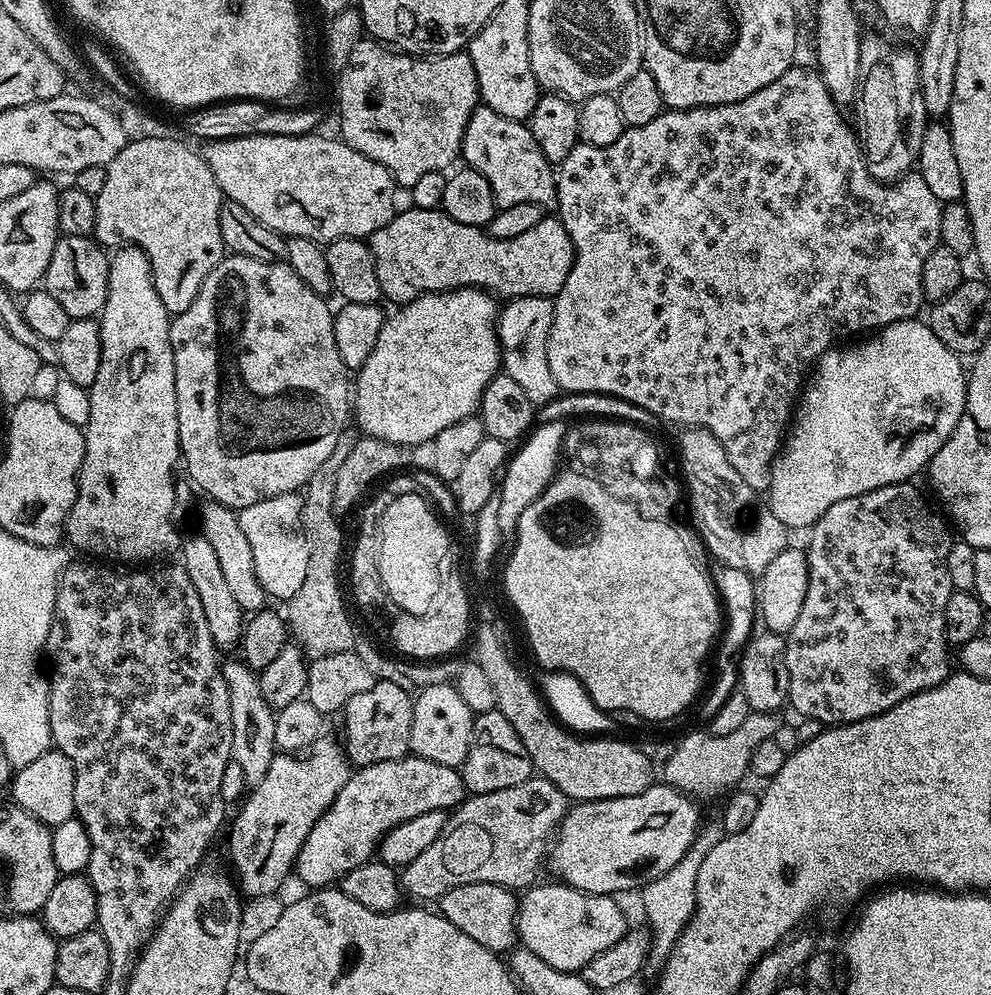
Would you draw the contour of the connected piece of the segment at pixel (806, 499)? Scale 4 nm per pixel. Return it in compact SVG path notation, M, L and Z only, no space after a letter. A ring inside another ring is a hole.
M923 319L887 324L868 339L872 338L861 348L833 346L815 361L814 371L795 409L790 435L772 463L766 493L767 511L772 512L785 529L811 529L818 518L822 518L834 502L842 502L842 498L854 498L882 486L911 481L919 472L921 475L964 416L968 393L966 364L957 353L938 342Z

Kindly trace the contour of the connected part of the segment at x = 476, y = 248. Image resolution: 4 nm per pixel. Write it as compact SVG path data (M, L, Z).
M408 206L405 212L404 209L397 211L392 220L386 222L386 226L382 226L372 233L370 247L374 254L374 266L378 270L380 295L385 301L388 299L392 306L408 304L424 292L453 292L455 288L483 288L485 292L491 292L497 298L515 298L517 296L547 296L552 298L562 290L562 286L570 274L570 266L574 266L574 258L576 257L570 234L566 234L566 226L562 226L562 222L552 214L545 215L544 220L538 222L538 226L533 226L531 230L526 230L526 234L518 234L518 238L494 238L484 228L466 226L466 222L458 222L454 218L450 218L440 208L418 208L415 206Z

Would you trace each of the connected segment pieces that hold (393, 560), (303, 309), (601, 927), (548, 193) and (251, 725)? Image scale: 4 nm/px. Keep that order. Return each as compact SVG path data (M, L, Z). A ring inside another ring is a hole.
M415 492L394 496L379 522L380 588L388 591L387 599L400 607L401 612L415 616L428 615L437 603L442 592L440 563L448 552L448 532L421 496Z
M235 254L225 255L220 265L207 276L190 306L175 313L170 323L170 346L174 350L174 378L176 379L176 405L178 406L178 434L182 464L188 467L187 479L197 489L205 492L209 501L224 504L233 510L254 506L266 498L281 496L287 492L299 493L318 466L334 454L342 442L344 427L350 424L350 372L344 367L338 354L338 342L334 342L334 312L328 309L329 301L318 295L287 262L275 264L258 258L246 258Z
M563 882L537 883L519 897L516 930L523 947L556 970L579 973L599 952L609 950L630 925L612 896L599 896Z
M477 106L470 114L470 122L464 131L464 141L460 147L462 160L467 167L473 168L476 172L481 172L490 182L490 190L496 199L497 209L518 206L518 202L534 202L541 206L552 206L556 202L556 173L552 161L542 154L538 142L534 142L534 134L527 123L502 118L494 114L494 110L483 106Z
M225 659L222 664L226 690L230 694L230 722L232 723L232 759L242 766L248 788L253 789L266 778L266 770L270 770L270 762L278 754L276 739L274 738L274 722L276 712L262 698L260 677L244 663L243 659Z

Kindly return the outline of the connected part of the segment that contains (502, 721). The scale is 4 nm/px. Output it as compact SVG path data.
M498 711L481 712L473 719L470 750L460 768L464 787L472 794L490 794L494 790L510 790L510 786L522 786L534 775L532 759L518 738L518 730L510 726L506 714Z

